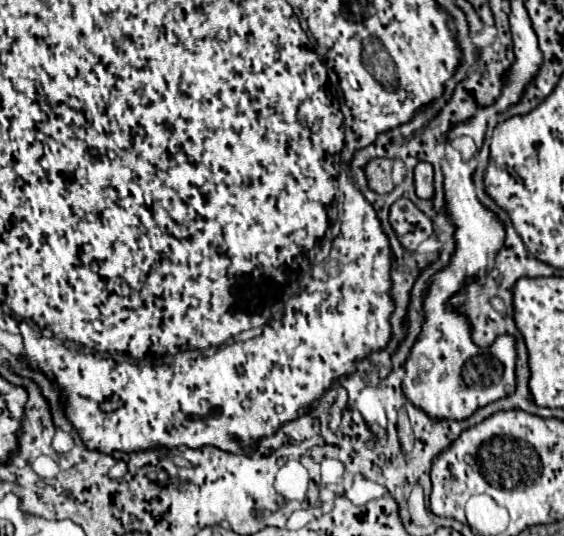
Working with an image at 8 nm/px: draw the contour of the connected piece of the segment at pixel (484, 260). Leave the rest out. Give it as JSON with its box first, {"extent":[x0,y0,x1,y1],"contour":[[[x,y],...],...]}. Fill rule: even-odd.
{"extent":[402,142,516,420],"contour":[[[446,142],[442,172],[446,186],[446,212],[456,224],[456,252],[450,266],[432,278],[430,292],[424,300],[426,324],[406,362],[402,390],[412,400],[412,404],[422,408],[432,418],[462,420],[480,406],[512,394],[510,384],[516,384],[516,338],[502,334],[496,338],[490,350],[482,350],[472,342],[472,330],[468,330],[464,314],[450,304],[450,298],[464,290],[470,280],[486,280],[488,270],[494,266],[496,252],[502,248],[504,226],[498,216],[476,196],[472,180],[476,172],[476,160],[464,162],[460,152],[454,150],[450,142]]]}

